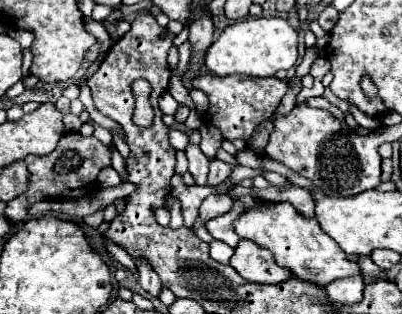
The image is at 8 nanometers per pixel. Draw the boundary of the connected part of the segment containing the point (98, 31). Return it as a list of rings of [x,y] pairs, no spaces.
[[[85,17],[84,25],[85,29],[91,33],[97,39],[97,41],[101,43],[99,57],[101,58],[101,61],[103,61],[108,49],[110,48],[111,39],[109,34],[103,25],[100,22],[93,20],[92,17]]]

